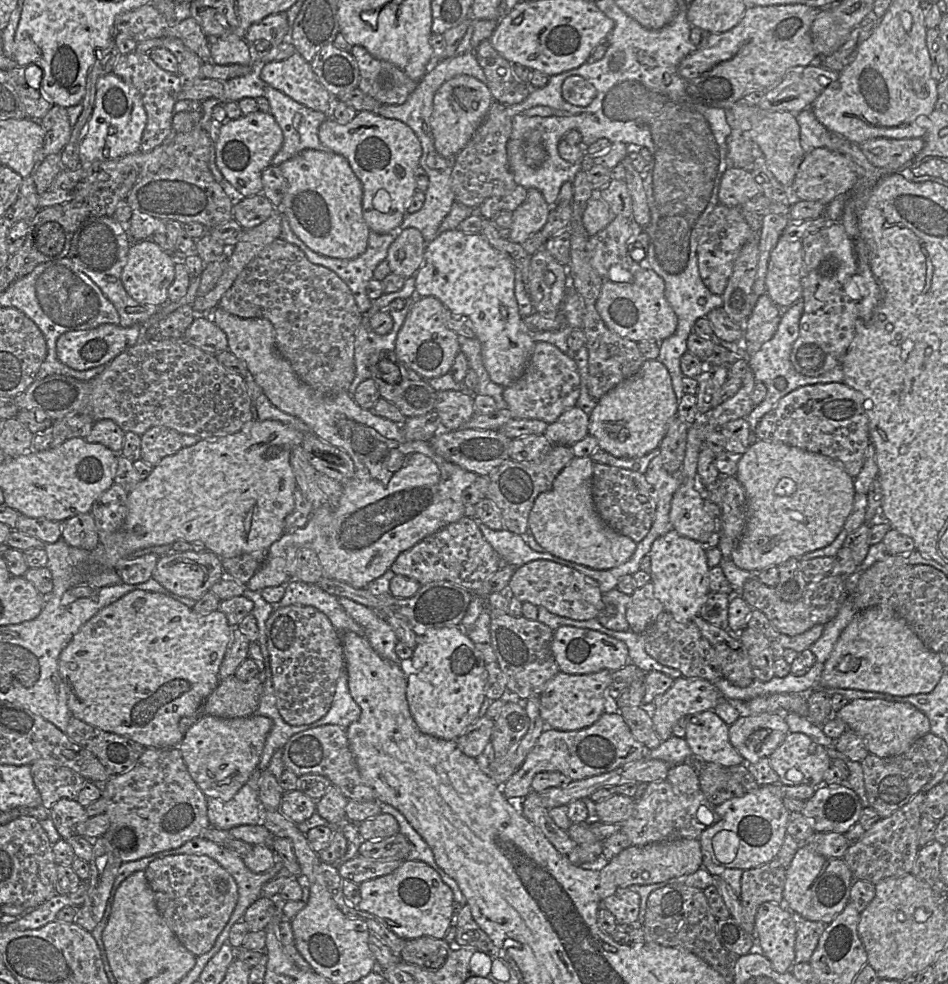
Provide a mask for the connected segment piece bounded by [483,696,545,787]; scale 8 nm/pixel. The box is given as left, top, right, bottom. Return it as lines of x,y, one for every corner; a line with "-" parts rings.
533,696
528,698
525,710
530,719
530,726
525,736
517,745
512,746
508,753
502,757
494,758
491,742
483,751
489,759
488,776
500,787
521,768
527,755
545,730
545,722
540,715
540,697

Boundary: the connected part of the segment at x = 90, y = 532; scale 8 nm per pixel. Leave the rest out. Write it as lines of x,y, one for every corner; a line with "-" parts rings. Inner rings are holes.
77,514
61,523
61,539
69,546
92,551
99,543
93,516

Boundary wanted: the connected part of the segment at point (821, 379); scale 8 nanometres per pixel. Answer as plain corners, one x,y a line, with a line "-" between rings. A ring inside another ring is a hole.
801,298
795,301
795,303
792,304
789,308
782,309
780,323
774,336
769,341
764,343
761,346
761,348
754,355
750,357
748,357
746,354
745,345
743,345
743,338
738,342
726,342
717,338
715,335
713,335
711,338
715,342
715,344
724,346
730,352
732,352
734,356
742,357
747,362
749,362
749,367
754,374
755,380
762,382
767,388
767,394
764,400
758,405
756,405
746,418
749,419
748,423
750,425
750,429
752,432
754,432
761,418
765,414
767,414
782,397
786,396
787,394
796,390
797,388
806,385
843,382
844,375
841,366
834,367
828,372
816,377
802,375
794,369
790,360
790,354
793,344
799,335
799,322
802,313
803,313
803,300
-
779,377
785,378
787,383
786,387
782,390
779,390
775,385
775,380

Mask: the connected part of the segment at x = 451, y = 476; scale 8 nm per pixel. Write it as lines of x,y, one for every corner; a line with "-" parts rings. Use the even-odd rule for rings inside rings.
219,307
213,309
211,320
226,334
228,340
228,350
245,364
246,368
250,371
256,383
261,387
263,393
267,396
270,402
283,412
302,420
310,428
311,432
320,439
346,451
352,458
355,466
355,473
353,478
349,480
346,484
342,484
344,490
339,500
338,507
335,508
331,505
322,506
312,513
305,527
296,529
293,532
285,532
267,550
266,557
263,563
260,565
259,569
246,584
246,588
252,591
260,592
266,587
274,587
288,584
291,580
291,564
294,562
297,552
302,548
311,549
317,554
320,564
323,568
323,577
347,583
354,588
366,588
371,581
379,578
388,569
390,569
391,565
395,562
396,558
402,552
412,548
415,544
417,544
424,538
434,534
435,532
441,530
445,526
457,522
464,517
466,506
462,500
463,492
476,481
479,475
474,472
465,470
460,466
445,460
433,450
430,442
428,441
407,441
403,436
401,425
389,419
377,416
370,410
361,408
355,402
353,396
351,396
348,391
341,392
333,396
322,396
316,393
308,385
300,381
300,379
297,377
294,370
292,369
290,363
285,358
283,358
277,351
275,347
274,327
269,320
265,318
240,318
224,311

